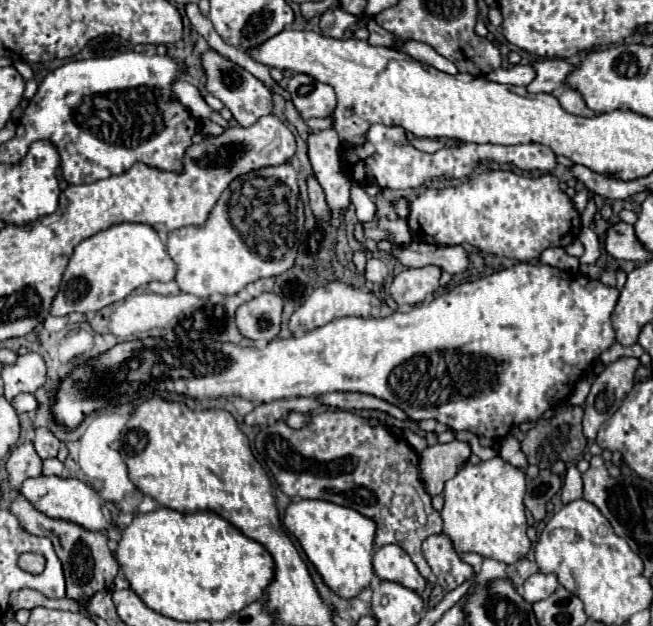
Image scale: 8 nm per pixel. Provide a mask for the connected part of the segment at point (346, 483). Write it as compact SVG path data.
M326 410L316 412L312 416L312 422L306 428L294 430L284 424L284 420L266 426L256 436L256 450L262 456L268 470L274 474L280 490L290 498L318 498L328 500L340 506L354 508L356 512L372 518L376 522L376 540L374 546L382 548L386 544L398 544L416 564L418 572L432 584L436 584L436 576L432 574L430 566L426 564L422 556L422 542L432 534L442 534L444 522L440 520L440 514L432 508L432 500L428 492L424 490L420 478L418 478L418 454L414 448L394 434L388 434L384 426L372 426L362 416L356 416L352 412L344 410Z

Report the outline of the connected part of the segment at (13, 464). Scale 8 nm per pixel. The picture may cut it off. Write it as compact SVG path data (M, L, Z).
M22 442L12 450L12 454L6 462L6 472L8 472L10 488L20 498L20 484L28 478L36 478L42 474L42 460L36 454L32 442Z

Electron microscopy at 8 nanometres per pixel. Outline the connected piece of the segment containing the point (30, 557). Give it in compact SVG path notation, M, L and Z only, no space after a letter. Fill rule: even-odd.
M24 552L24 554L20 556L20 568L26 570L26 572L30 572L30 574L40 574L40 572L44 570L44 564L46 564L46 560L44 560L44 556L40 556L40 554Z

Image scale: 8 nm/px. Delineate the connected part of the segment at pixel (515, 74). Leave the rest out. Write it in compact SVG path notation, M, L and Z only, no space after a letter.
M514 66L510 70L494 70L486 76L487 80L492 82L500 82L500 84L512 84L512 86L528 86L534 78L536 78L536 72L532 66Z

